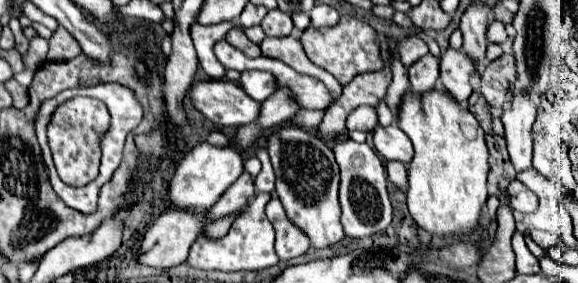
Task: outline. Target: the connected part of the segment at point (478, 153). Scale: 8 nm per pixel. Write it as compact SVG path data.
M432 88L422 96L408 90L398 106L396 124L414 146L406 194L416 224L432 234L466 234L476 228L480 208L488 198L488 148L474 114L452 96L446 96L442 88Z

